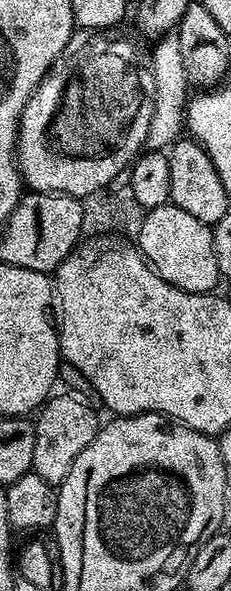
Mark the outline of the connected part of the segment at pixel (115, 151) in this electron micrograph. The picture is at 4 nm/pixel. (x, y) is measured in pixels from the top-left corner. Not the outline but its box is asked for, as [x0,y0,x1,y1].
[16,29,154,197]

